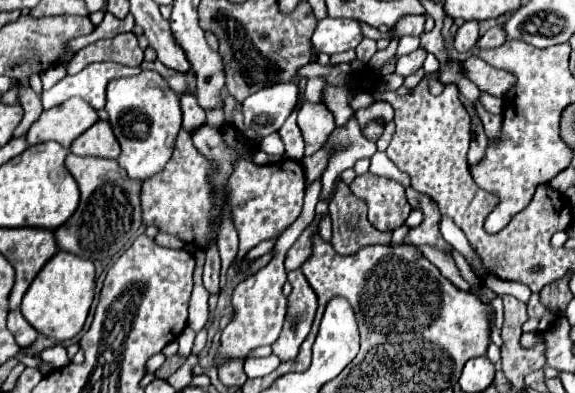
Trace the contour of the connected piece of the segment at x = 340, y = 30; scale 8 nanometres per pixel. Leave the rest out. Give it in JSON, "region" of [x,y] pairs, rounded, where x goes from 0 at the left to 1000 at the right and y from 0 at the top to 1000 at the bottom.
{"region":[[[569,41],[555,51],[548,87],[544,87],[548,127],[565,132],[572,142],[621,122],[628,102],[631,102],[628,61],[607,46],[572,46]]]}

